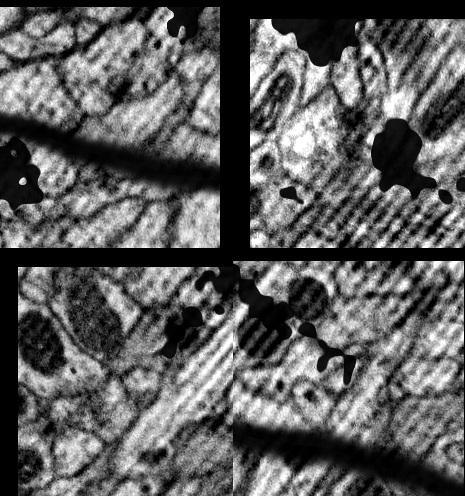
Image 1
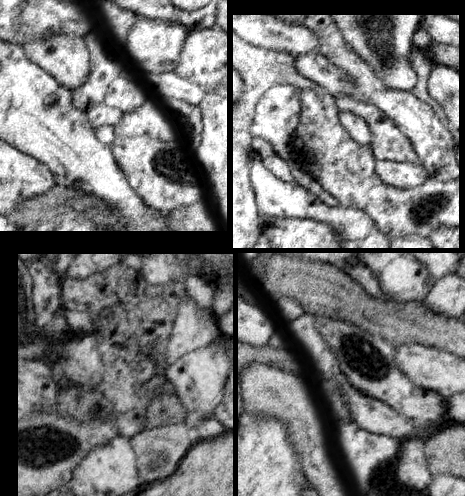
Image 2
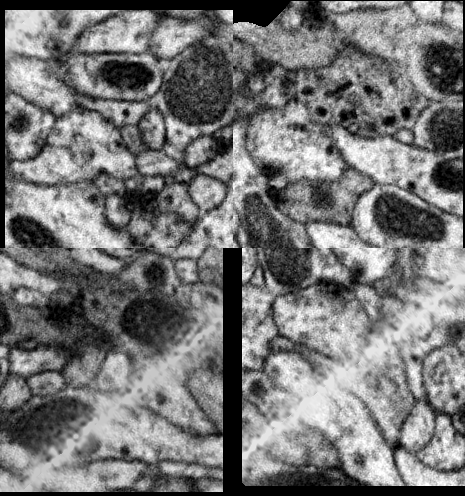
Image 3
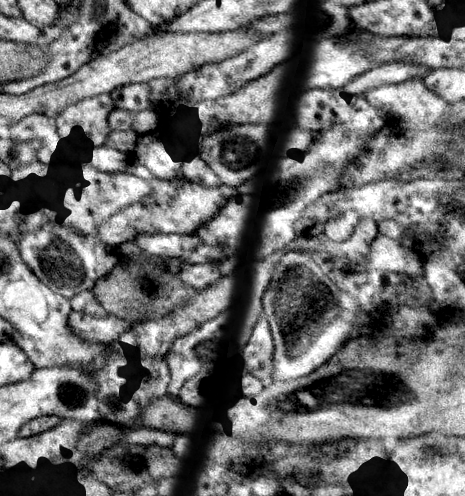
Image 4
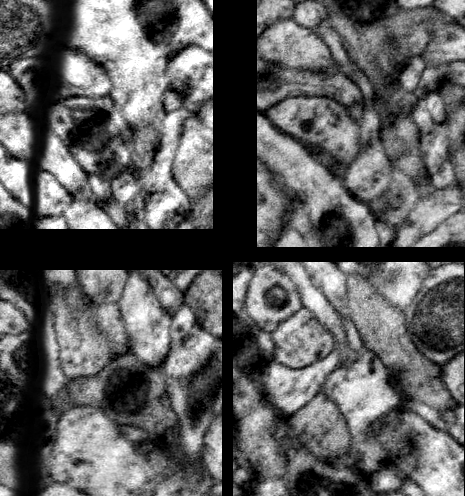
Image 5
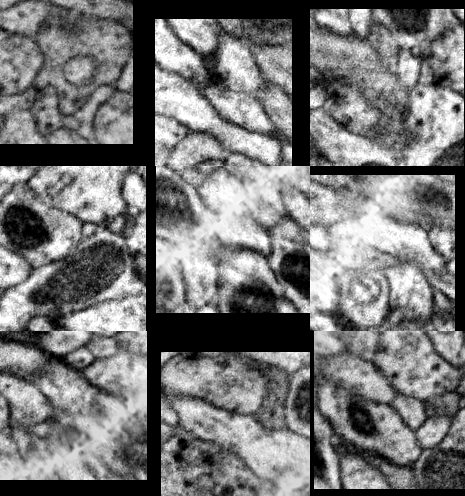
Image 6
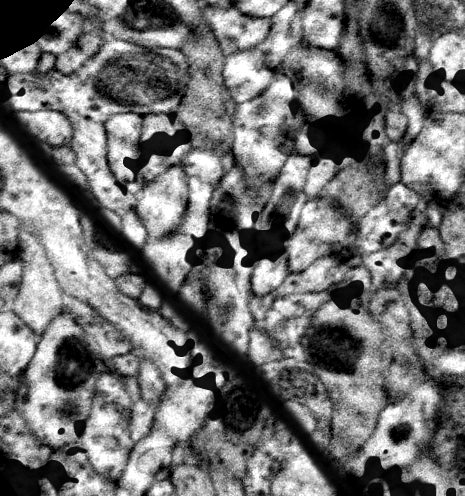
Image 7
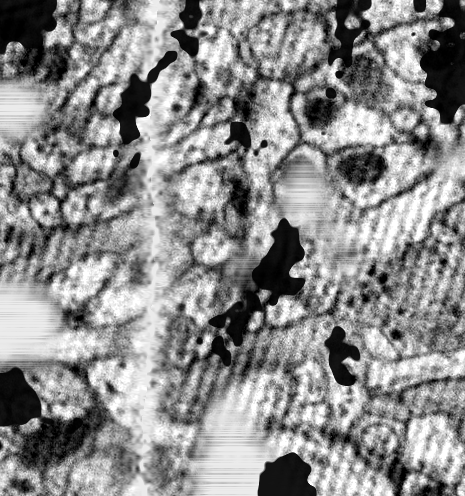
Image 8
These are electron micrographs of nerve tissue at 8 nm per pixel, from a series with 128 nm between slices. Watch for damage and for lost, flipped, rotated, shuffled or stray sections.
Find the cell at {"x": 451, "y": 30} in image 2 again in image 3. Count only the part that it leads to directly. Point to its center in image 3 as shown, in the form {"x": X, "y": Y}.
{"x": 367, "y": 456}

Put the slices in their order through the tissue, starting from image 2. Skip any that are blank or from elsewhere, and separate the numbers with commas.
2, 8, 6, 3, 5, 7, 1, 4

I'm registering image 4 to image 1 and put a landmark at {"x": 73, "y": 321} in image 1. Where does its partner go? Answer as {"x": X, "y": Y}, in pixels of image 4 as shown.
{"x": 34, "y": 249}

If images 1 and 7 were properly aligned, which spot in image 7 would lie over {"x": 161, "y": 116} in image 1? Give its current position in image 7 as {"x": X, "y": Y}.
{"x": 45, "y": 270}

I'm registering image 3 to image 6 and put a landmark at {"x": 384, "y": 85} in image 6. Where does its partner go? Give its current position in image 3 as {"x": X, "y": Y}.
{"x": 103, "y": 350}

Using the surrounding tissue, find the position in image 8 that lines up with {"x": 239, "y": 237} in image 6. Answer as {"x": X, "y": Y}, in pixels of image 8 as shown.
{"x": 231, "y": 232}

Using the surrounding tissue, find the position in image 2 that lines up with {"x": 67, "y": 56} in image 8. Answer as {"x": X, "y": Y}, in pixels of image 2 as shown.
{"x": 443, "y": 138}

